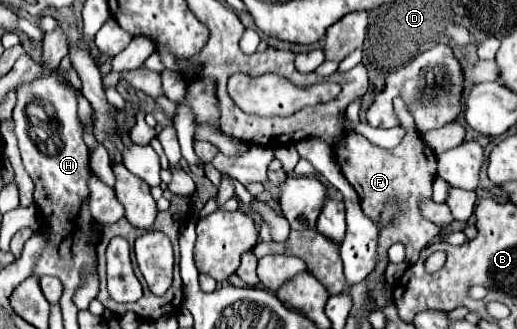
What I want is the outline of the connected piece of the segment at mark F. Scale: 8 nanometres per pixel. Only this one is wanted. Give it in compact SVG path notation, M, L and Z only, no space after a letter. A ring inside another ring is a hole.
M395 99L395 111L399 115L401 125L407 129L407 135L403 137L401 145L397 145L393 151L379 149L377 145L373 145L359 133L343 135L343 139L333 149L343 175L359 193L363 213L379 227L379 263L375 265L375 271L371 271L371 275L365 279L371 287L371 299L375 303L375 311L379 311L387 305L387 295L383 295L383 291L387 291L387 285L383 285L383 281L381 281L381 277L385 273L385 265L387 265L387 249L393 243L403 243L407 249L407 263L413 265L419 259L419 251L425 245L429 245L433 237L437 237L441 233L441 227L437 223L431 223L427 217L423 217L421 209L419 209L423 199L431 199L431 193L433 193L431 185L433 185L435 173L437 173L437 159L431 153L431 149L427 149L423 139L419 137L415 125L413 125L413 117L407 111L403 99ZM391 201L397 203L399 215L395 215L395 219L391 219L389 227L381 227L379 217L381 217L385 205Z

